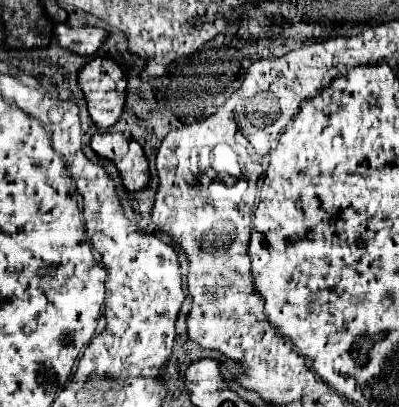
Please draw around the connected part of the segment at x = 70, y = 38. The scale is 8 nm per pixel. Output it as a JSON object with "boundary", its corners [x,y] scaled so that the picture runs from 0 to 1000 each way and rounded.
{"boundary":[[[143,57],[133,86],[138,86],[138,101],[143,101],[148,115],[173,120],[188,135],[223,140],[248,120],[248,111],[258,106],[268,81],[258,71],[248,71],[248,66],[183,71],[168,57]]]}

